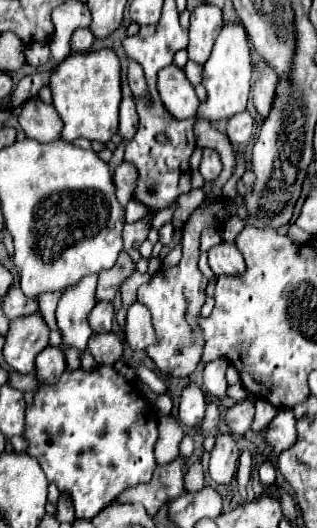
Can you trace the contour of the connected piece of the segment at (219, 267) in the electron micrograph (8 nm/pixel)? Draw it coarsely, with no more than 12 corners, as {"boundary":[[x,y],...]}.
{"boundary":[[218,244],[208,252],[216,276],[240,276],[246,270],[234,244]]}

